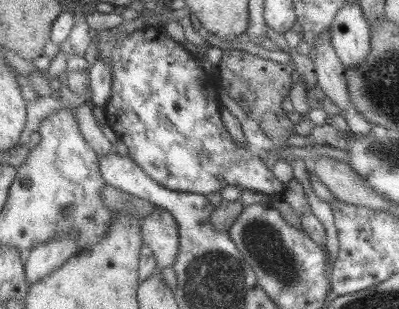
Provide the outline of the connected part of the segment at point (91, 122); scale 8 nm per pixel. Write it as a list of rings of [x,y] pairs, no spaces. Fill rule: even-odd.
[[[90,101],[84,102],[73,108],[74,116],[76,116],[80,136],[86,141],[86,144],[98,158],[105,157],[114,152],[114,147],[101,133],[101,127],[95,124],[95,119],[91,112],[92,107]]]

